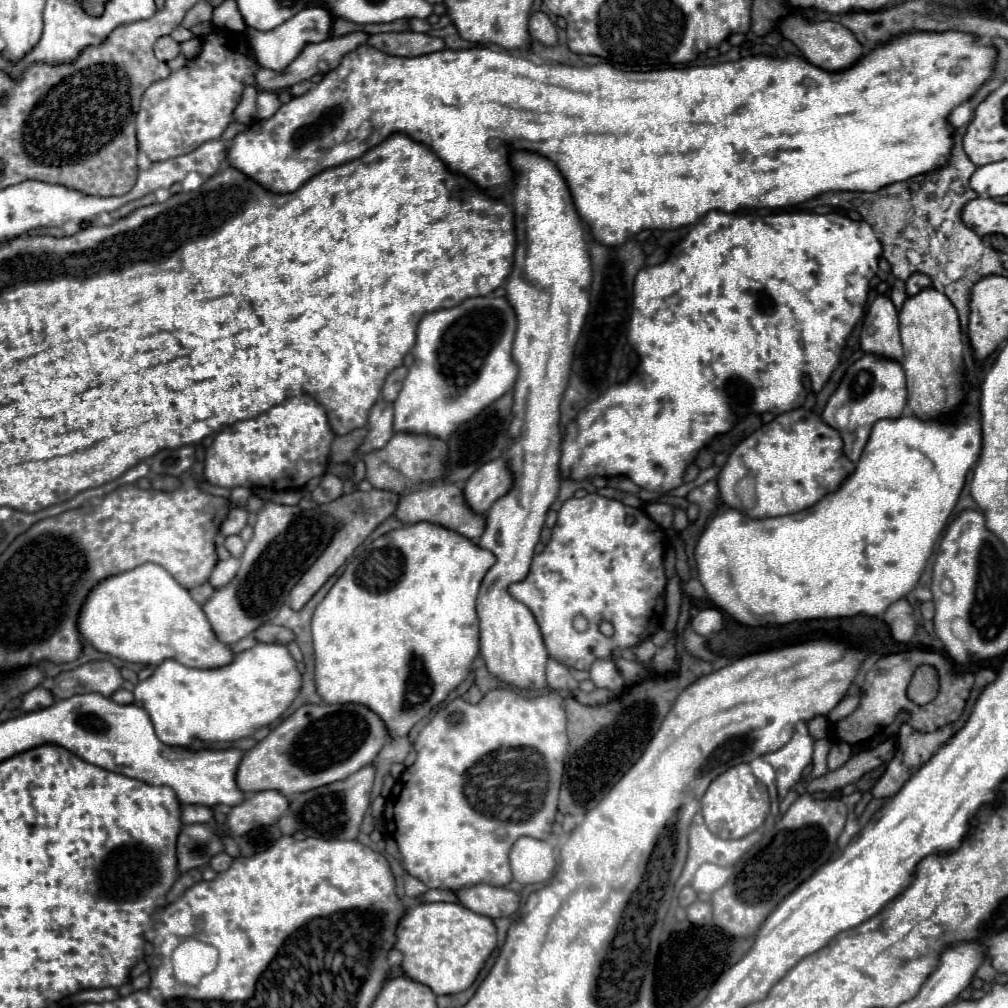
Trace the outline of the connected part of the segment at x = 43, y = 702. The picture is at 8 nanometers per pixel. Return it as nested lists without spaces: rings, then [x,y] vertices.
[[[36,686],[28,694],[24,694],[24,698],[22,698],[22,708],[26,712],[38,710],[38,708],[48,708],[50,704],[54,704],[54,696],[50,690],[46,690],[42,686]]]

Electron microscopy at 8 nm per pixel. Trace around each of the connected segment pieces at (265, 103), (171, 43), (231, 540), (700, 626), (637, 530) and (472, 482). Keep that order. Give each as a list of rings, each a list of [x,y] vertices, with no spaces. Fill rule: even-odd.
[[[260,91],[258,92],[256,106],[258,110],[257,118],[259,120],[266,120],[282,106],[282,103],[278,100],[276,92]]]
[[[162,36],[156,44],[154,44],[154,52],[156,58],[162,62],[168,62],[172,58],[176,58],[180,54],[180,44],[176,40],[172,40],[170,36]]]
[[[228,536],[224,546],[228,548],[228,552],[230,552],[232,556],[242,556],[242,552],[244,552],[244,546],[246,546],[246,544],[242,542],[242,538],[240,538],[240,536]]]
[[[704,608],[690,620],[690,624],[692,624],[692,630],[702,636],[720,632],[722,630],[722,612],[718,608]]]
[[[588,494],[584,498],[570,498],[558,510],[556,526],[552,528],[552,538],[546,548],[534,556],[528,576],[508,588],[510,596],[526,604],[534,614],[548,654],[576,670],[590,670],[592,662],[598,658],[608,660],[614,648],[634,648],[646,638],[650,638],[662,626],[664,618],[664,552],[666,534],[664,530],[646,516],[640,508],[624,506],[618,500],[604,498],[600,494]],[[584,616],[590,624],[584,632],[574,630],[572,620]],[[606,620],[614,626],[614,636],[606,638],[600,634],[600,622]]]
[[[496,458],[470,476],[464,486],[464,496],[474,512],[484,514],[500,496],[512,488],[512,484],[514,476],[508,468],[508,460]]]

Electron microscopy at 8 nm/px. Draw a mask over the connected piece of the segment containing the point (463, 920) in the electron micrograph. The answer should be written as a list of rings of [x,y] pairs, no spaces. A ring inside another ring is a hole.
[[[450,902],[418,904],[410,908],[398,924],[396,934],[398,942],[394,948],[404,954],[402,970],[406,976],[430,986],[430,990],[438,996],[456,994],[470,988],[498,942],[492,918]]]

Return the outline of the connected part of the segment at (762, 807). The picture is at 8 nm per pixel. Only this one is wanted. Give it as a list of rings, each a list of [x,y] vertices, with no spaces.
[[[738,764],[722,772],[700,798],[700,810],[692,818],[694,824],[704,824],[720,838],[742,838],[760,828],[768,816],[770,798],[766,786],[752,774],[750,764]]]

